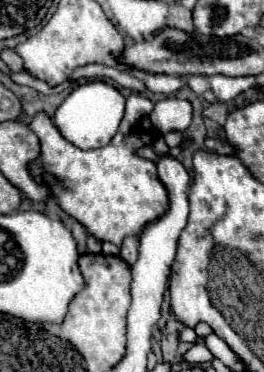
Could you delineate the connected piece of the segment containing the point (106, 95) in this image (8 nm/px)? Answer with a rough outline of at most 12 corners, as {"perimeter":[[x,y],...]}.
{"perimeter":[[103,81],[79,85],[53,123],[79,149],[105,147],[125,97]]}

